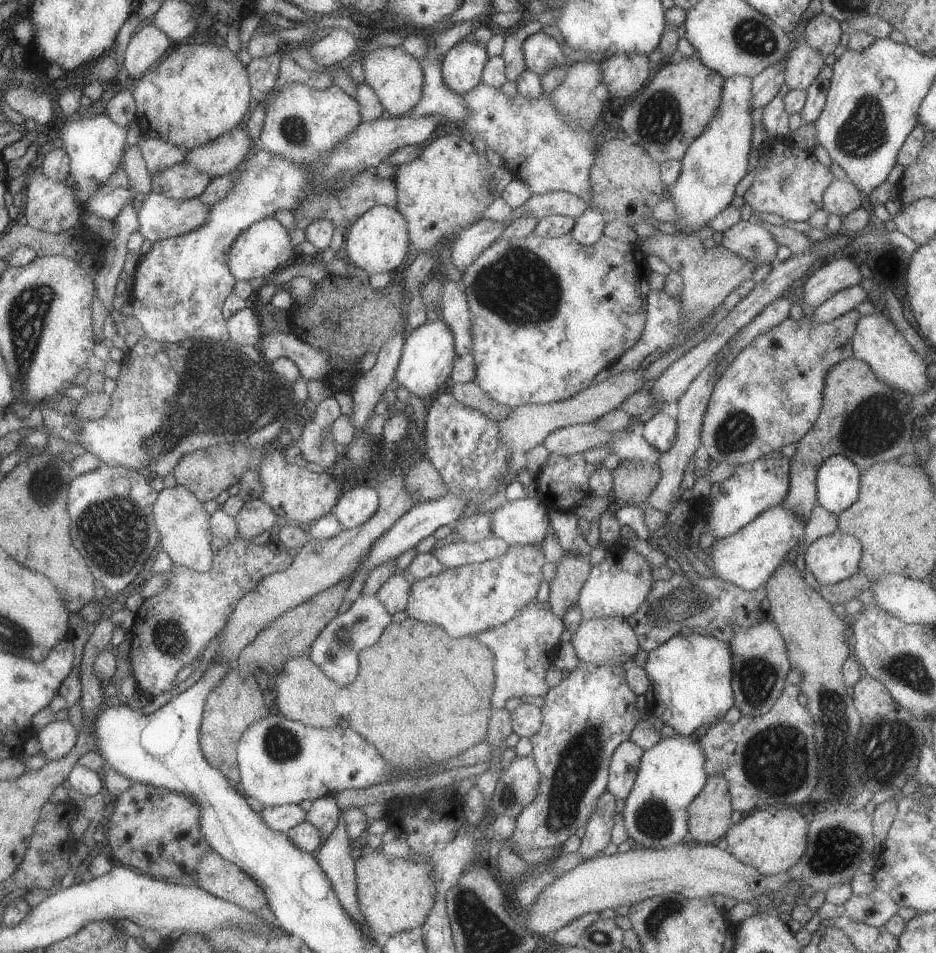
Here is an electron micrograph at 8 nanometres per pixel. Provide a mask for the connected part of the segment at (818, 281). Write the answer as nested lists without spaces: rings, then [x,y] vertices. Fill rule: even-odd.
[[[845,255],[823,264],[817,272],[813,272],[801,287],[801,299],[798,305],[807,305],[812,311],[830,298],[833,294],[851,286],[857,286],[861,282],[859,267]]]

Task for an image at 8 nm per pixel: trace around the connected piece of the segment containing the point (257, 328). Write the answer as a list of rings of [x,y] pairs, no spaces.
[[[252,304],[244,310],[235,312],[226,319],[229,341],[243,348],[258,347],[261,339],[261,324],[255,306]]]

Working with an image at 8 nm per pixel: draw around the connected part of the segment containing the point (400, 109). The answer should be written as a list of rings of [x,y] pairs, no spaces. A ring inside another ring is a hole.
[[[381,46],[359,59],[363,60],[361,70],[363,70],[364,82],[373,90],[381,107],[392,117],[408,115],[421,97],[423,74],[420,62],[397,46]]]

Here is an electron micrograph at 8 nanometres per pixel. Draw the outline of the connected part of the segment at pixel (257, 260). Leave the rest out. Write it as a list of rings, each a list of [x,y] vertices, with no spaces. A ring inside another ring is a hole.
[[[263,218],[251,224],[241,232],[233,242],[227,254],[227,268],[235,281],[249,281],[255,278],[265,278],[273,270],[279,268],[292,256],[293,245],[286,231],[275,218]]]

